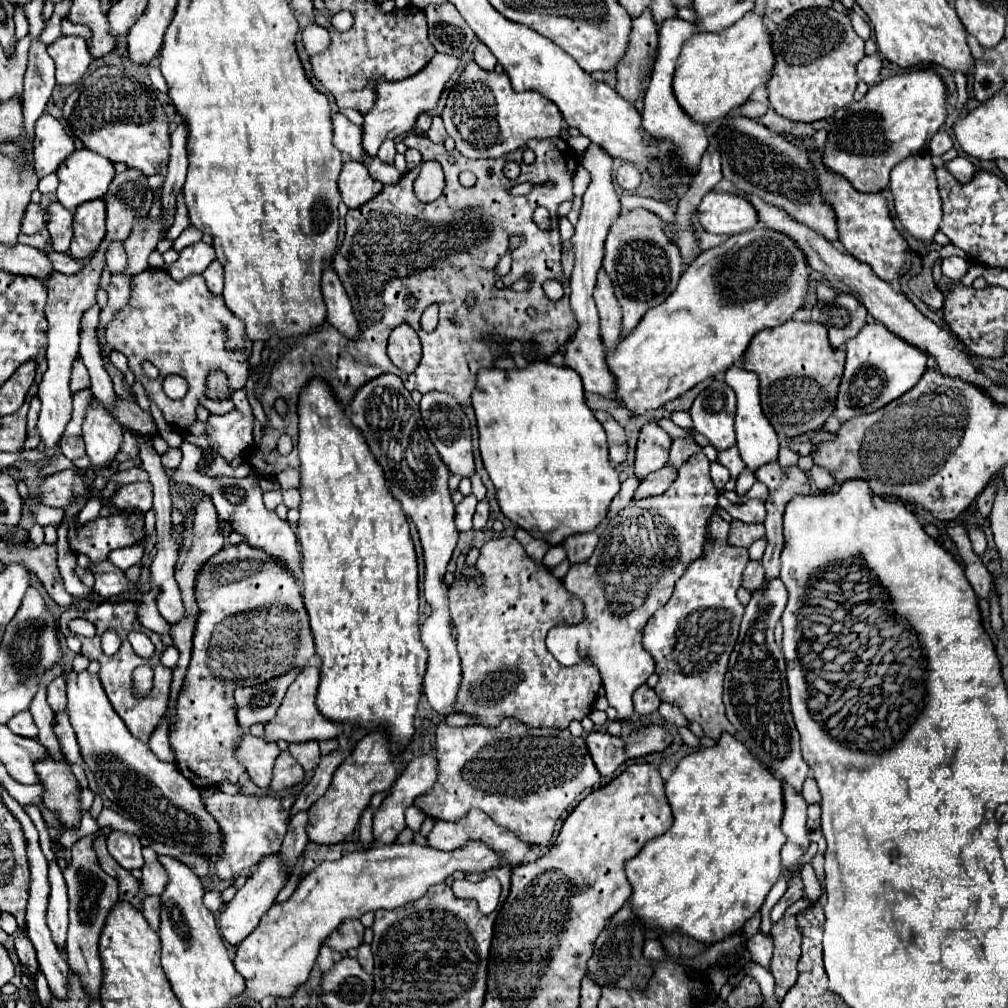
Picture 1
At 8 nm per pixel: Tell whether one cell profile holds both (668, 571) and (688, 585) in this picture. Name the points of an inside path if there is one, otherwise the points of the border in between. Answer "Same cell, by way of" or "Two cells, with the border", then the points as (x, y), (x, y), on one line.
Two cells, with the border (656, 611), (668, 603), (673, 595), (676, 583), (683, 577), (689, 562), (702, 557), (705, 549)

